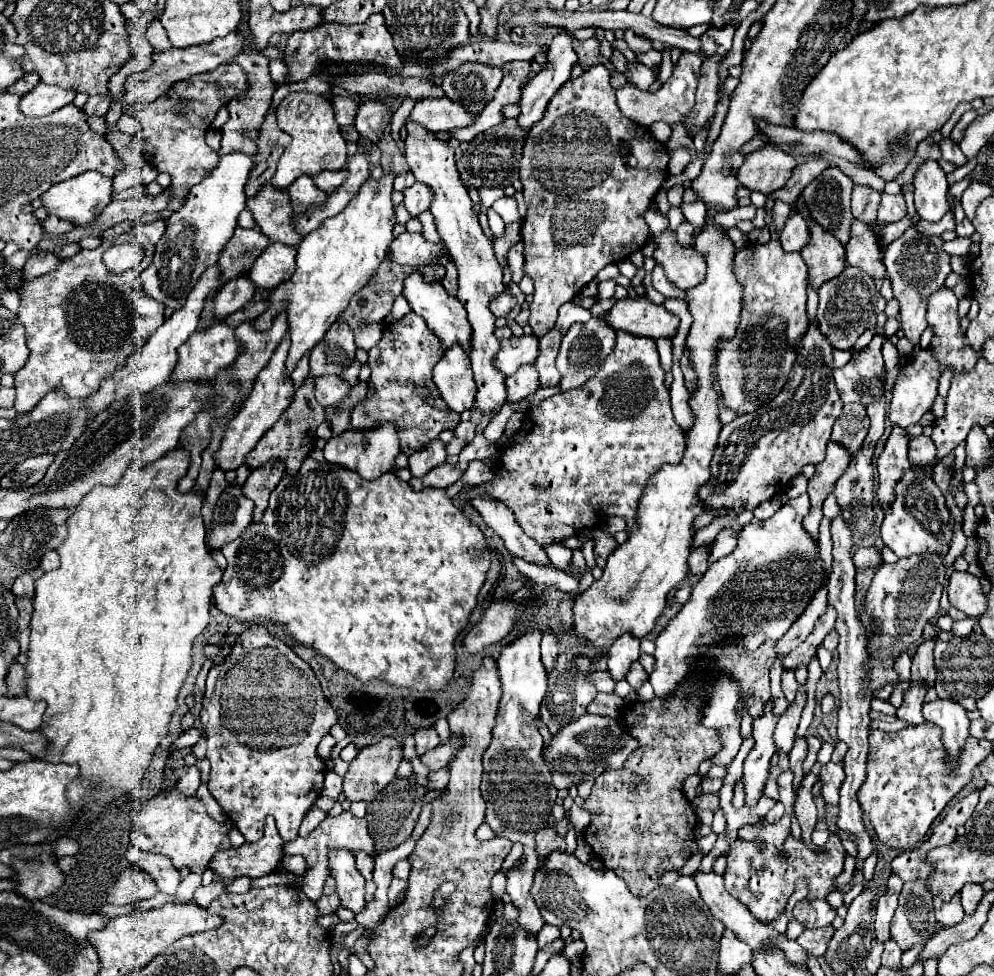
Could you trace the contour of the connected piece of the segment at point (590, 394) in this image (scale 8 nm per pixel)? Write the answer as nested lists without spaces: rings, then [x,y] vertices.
[[[617,332],[615,350],[607,356],[601,370],[583,388],[555,394],[525,412],[521,430],[499,458],[495,480],[461,492],[461,498],[469,500],[471,494],[481,492],[499,498],[515,512],[523,532],[537,540],[539,546],[561,542],[583,528],[591,528],[595,514],[623,516],[627,520],[627,530],[633,532],[637,504],[651,472],[661,464],[677,464],[683,456],[683,446],[685,432],[671,414],[669,390],[665,386],[665,372],[659,362],[655,340]]]

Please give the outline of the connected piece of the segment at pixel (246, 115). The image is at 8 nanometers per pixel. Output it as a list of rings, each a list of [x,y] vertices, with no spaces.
[[[245,48],[245,50],[235,58],[235,62],[237,62],[239,66],[243,66],[243,70],[249,74],[249,84],[251,84],[251,88],[249,88],[249,92],[247,92],[245,96],[235,98],[235,100],[231,100],[231,102],[227,104],[227,110],[229,110],[231,118],[229,118],[229,122],[221,128],[221,132],[223,132],[223,142],[221,142],[219,154],[227,154],[227,152],[233,152],[233,150],[241,150],[241,152],[253,156],[255,150],[257,150],[257,136],[259,136],[257,130],[259,130],[259,126],[261,126],[261,122],[263,122],[263,118],[265,118],[269,106],[271,106],[271,96],[273,96],[273,92],[275,92],[275,84],[273,84],[273,80],[271,80],[271,76],[269,76],[269,60],[267,60],[265,56],[261,56],[259,50]]]

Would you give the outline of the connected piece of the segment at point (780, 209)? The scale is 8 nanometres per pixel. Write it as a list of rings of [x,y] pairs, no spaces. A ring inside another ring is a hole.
[[[777,200],[777,202],[775,202],[773,212],[775,212],[773,216],[775,216],[777,232],[781,232],[781,228],[783,228],[783,224],[785,224],[785,220],[787,220],[787,216],[789,216],[789,212],[791,212],[791,206],[789,206],[789,204],[783,204],[781,200]]]

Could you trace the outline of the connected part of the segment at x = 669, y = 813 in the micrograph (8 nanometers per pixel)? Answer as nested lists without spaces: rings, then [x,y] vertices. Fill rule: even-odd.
[[[687,678],[667,700],[659,700],[655,696],[651,702],[635,702],[635,706],[627,708],[623,716],[623,724],[635,740],[639,740],[639,748],[625,760],[623,770],[607,770],[603,772],[585,800],[583,808],[591,812],[591,824],[585,830],[585,840],[593,848],[593,852],[603,860],[607,868],[611,868],[619,878],[625,880],[629,892],[633,896],[647,896],[657,884],[659,878],[669,870],[679,870],[691,852],[681,850],[681,842],[685,838],[693,838],[693,828],[697,826],[695,810],[689,800],[681,792],[681,784],[687,776],[697,774],[697,768],[703,760],[715,756],[723,744],[719,744],[719,732],[715,728],[703,728],[703,708],[707,708],[705,688],[699,680]],[[635,778],[643,778],[641,784]]]

